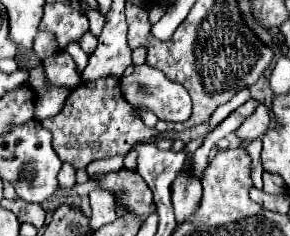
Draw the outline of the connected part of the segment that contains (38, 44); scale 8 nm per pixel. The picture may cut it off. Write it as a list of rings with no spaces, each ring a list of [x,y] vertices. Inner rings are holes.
[[[39,31],[37,37],[35,37],[35,43],[33,43],[33,49],[35,53],[45,59],[49,55],[55,55],[57,53],[57,45],[55,45],[55,39],[51,33],[45,33],[45,31]]]

